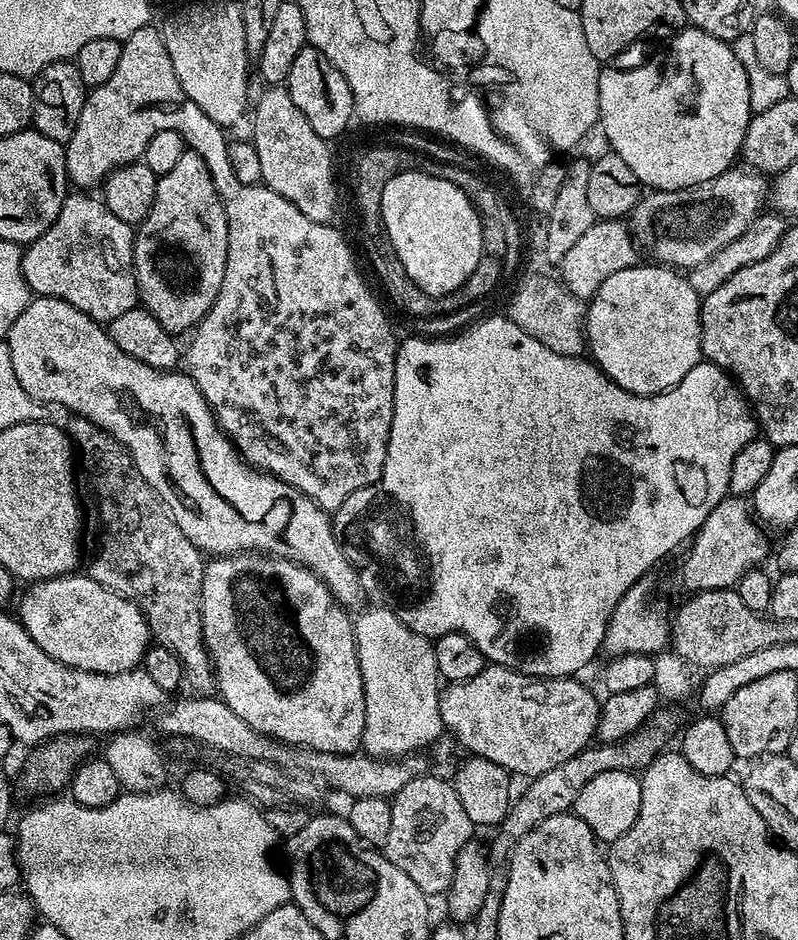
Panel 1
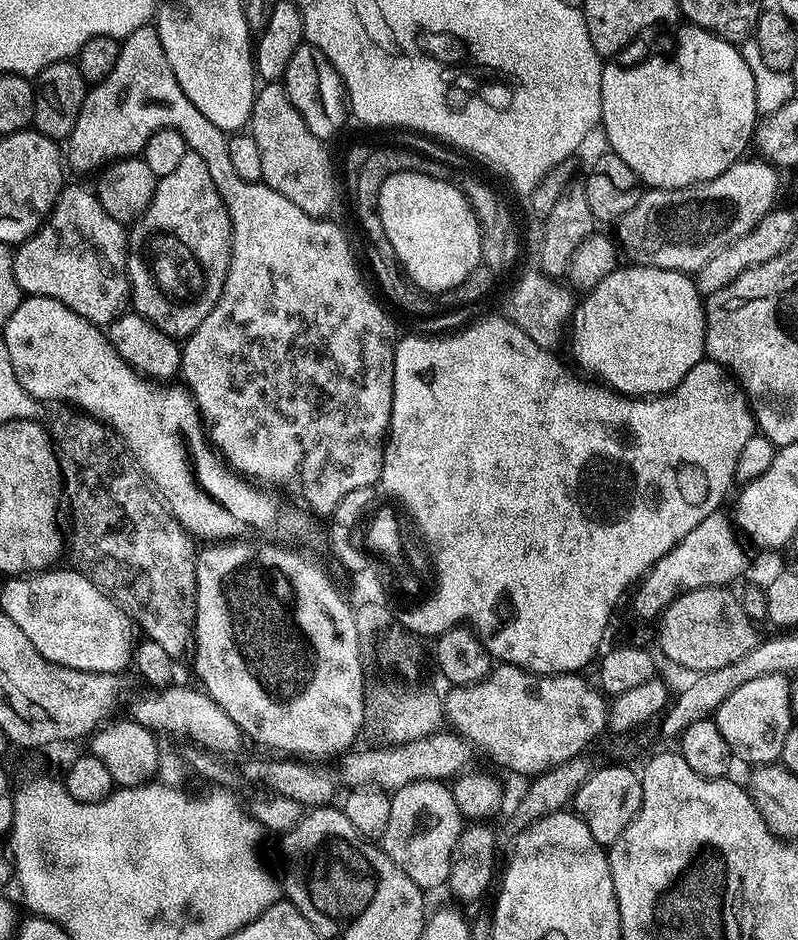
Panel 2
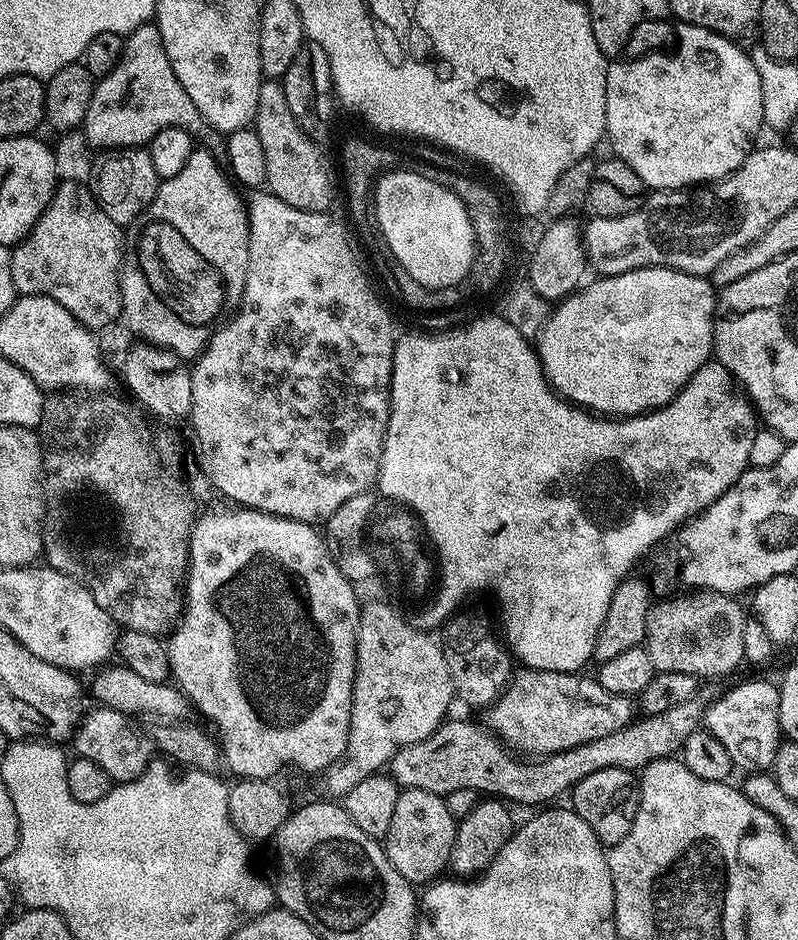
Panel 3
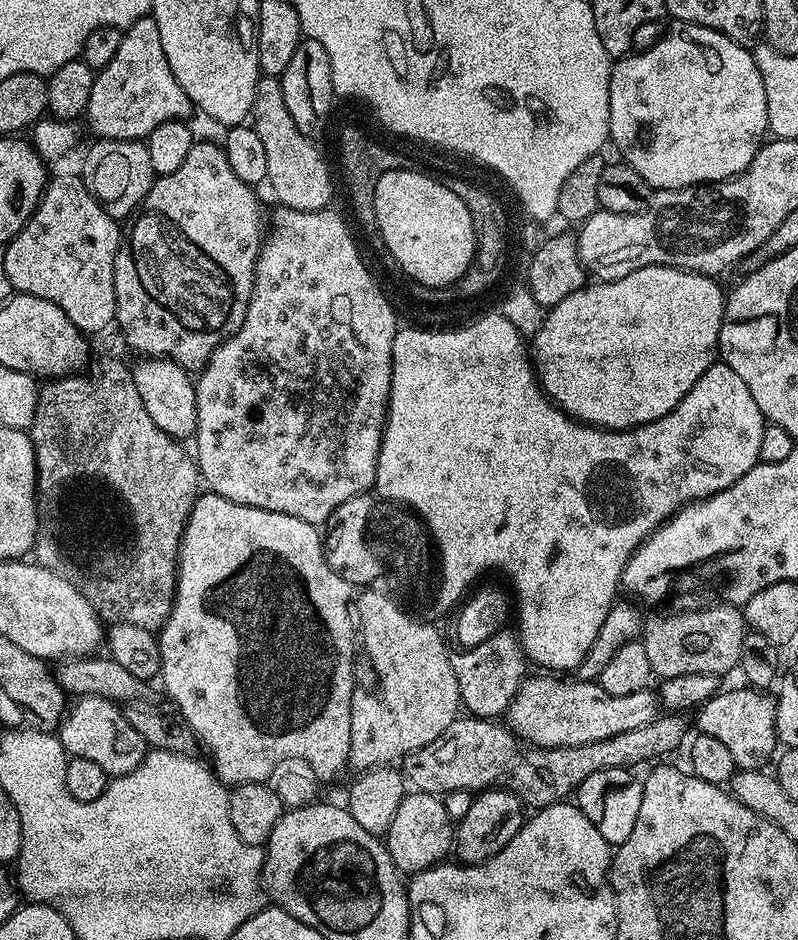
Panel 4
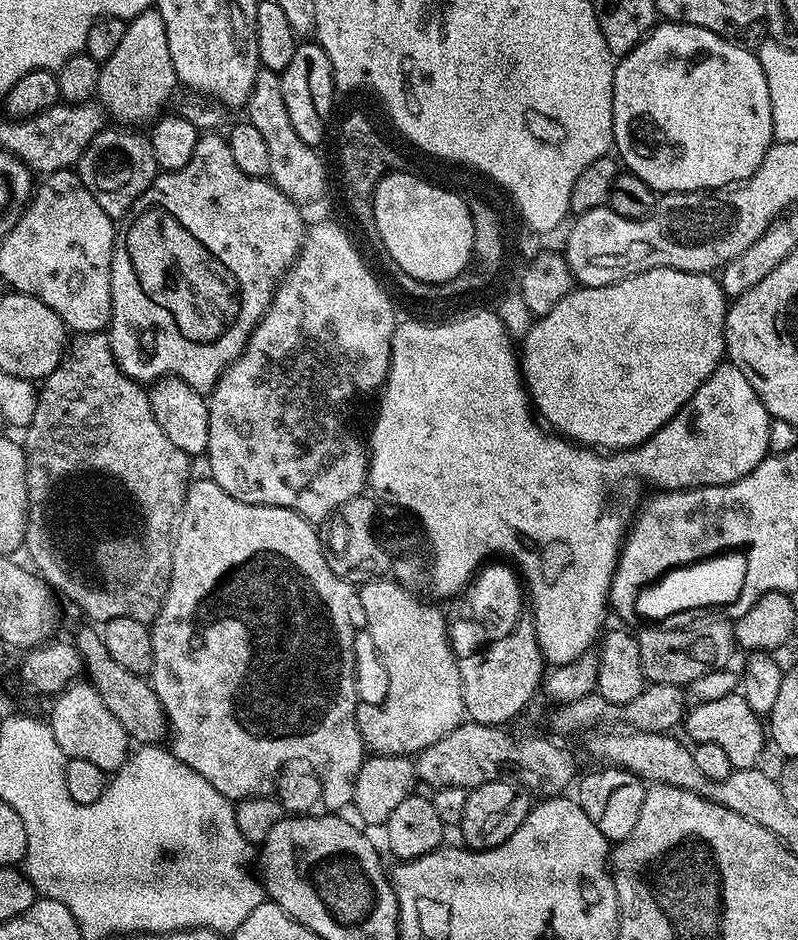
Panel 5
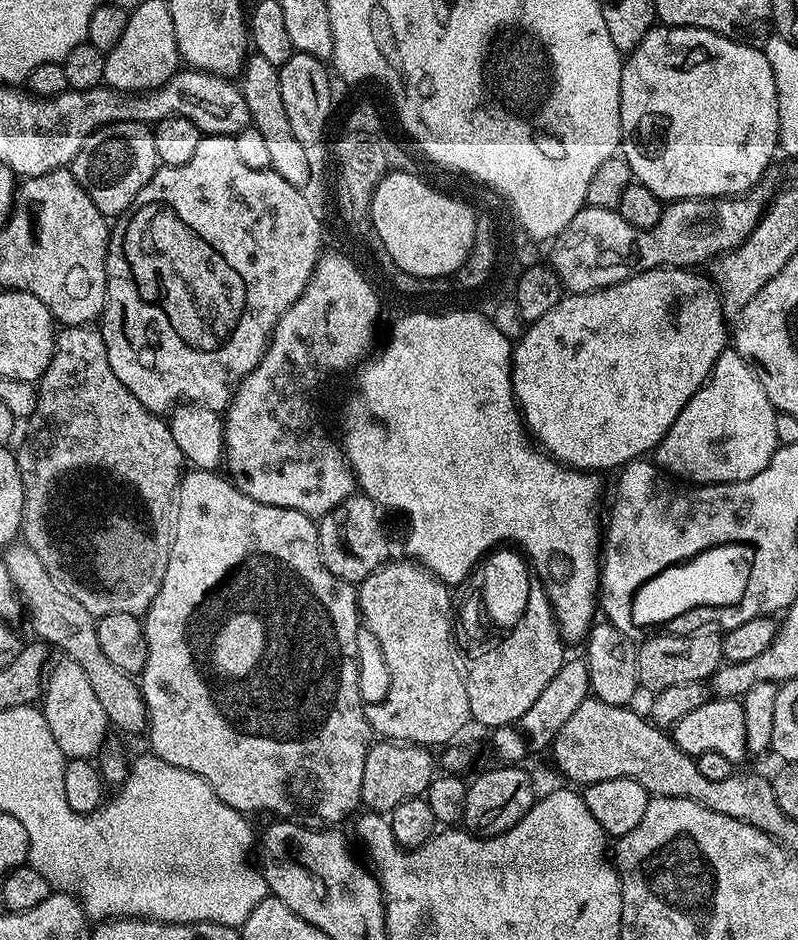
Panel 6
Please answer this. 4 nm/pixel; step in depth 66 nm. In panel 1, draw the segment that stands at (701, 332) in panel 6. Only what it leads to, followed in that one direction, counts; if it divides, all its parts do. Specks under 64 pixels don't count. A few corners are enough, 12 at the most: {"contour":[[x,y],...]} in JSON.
{"contour":[[655,263],[586,304],[586,348],[622,390],[668,392],[702,360],[702,298]]}

